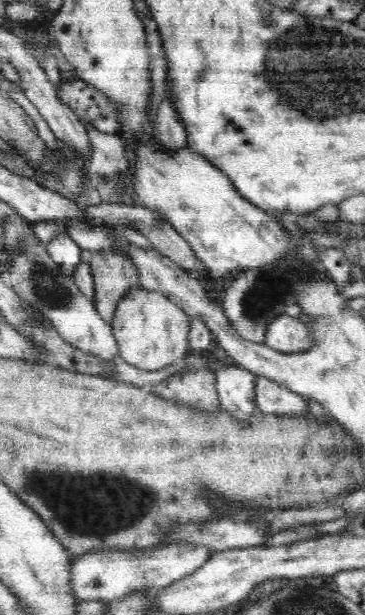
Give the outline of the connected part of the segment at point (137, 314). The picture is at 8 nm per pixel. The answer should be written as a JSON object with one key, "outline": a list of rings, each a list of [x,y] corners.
{"outline":[[[139,283],[119,301],[112,333],[118,343],[121,358],[139,369],[157,371],[189,354],[189,327],[190,317],[175,302],[162,293],[143,289]]]}

